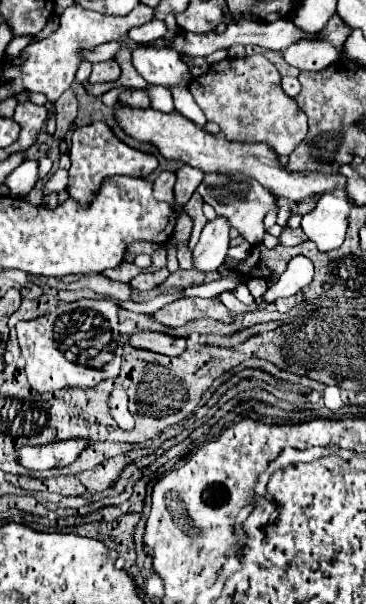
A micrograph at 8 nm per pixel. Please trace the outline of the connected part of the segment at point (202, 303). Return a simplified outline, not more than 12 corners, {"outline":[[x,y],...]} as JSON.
{"outline":[[181,298],[153,316],[167,326],[183,326],[205,316],[231,320],[215,298]]}

